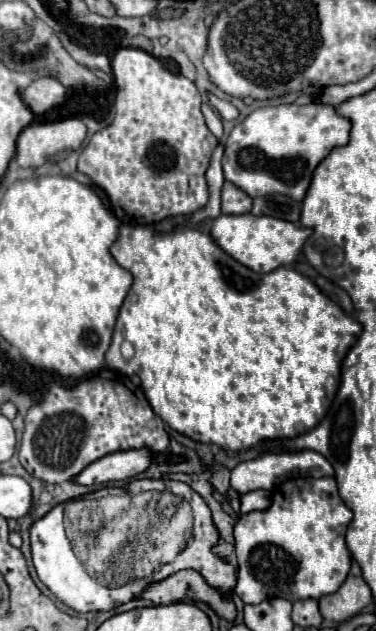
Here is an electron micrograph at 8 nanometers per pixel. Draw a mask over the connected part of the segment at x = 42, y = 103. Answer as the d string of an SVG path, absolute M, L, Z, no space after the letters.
M41 77L37 81L33 81L23 93L23 103L35 113L35 115L43 115L47 111L51 111L53 107L63 105L65 101L65 93L67 89L51 77Z

